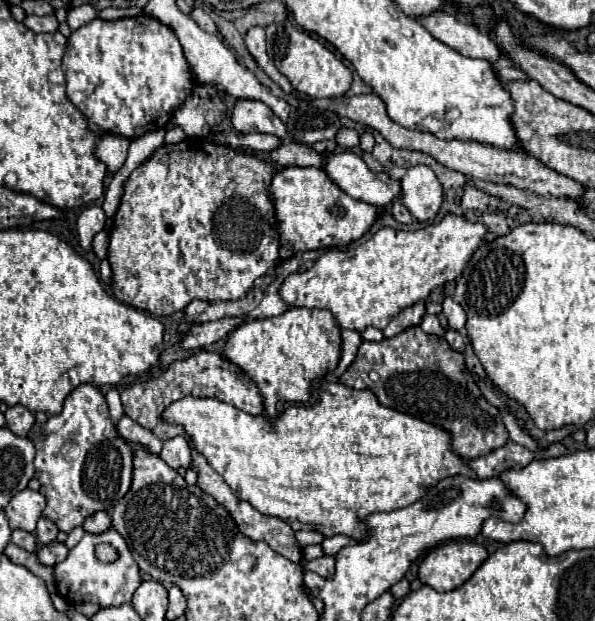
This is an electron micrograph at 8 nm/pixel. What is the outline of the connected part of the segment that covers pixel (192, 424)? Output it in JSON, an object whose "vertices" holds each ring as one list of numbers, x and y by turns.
{"vertices":[[325,382,321,386,321,400,311,406,311,408,305,408,305,406,291,406,287,408,279,420,275,424,271,424,265,416,251,416,251,414,245,414,241,410,237,410,235,406,227,404,227,402,221,402,221,400,215,400,215,398,193,398,193,396,187,396,183,400,177,400,173,402,165,412,163,412,163,418,171,424,181,424,185,426,187,434,195,440,195,446,197,450,209,460,209,464,213,466,213,470,217,474,221,474,225,478,225,482,231,486,231,490,241,498,241,500,247,500,255,510,259,510,261,514,267,514,267,516,277,516,281,520,285,520,293,530,317,530,321,532,323,536,335,536,335,534,345,534,349,538,355,538,355,540,365,540,369,536,369,528,365,524,367,516,375,514,375,512,389,512,389,510,397,510,397,508,403,508,403,506,409,506,413,504,415,500,423,498,425,492,433,486,433,484,439,484,441,480,449,478,449,476,469,476,469,478,477,478,475,472,467,466,467,462,457,456,453,450,451,450,451,436,449,432,445,432,443,428,437,428,435,424,429,424,421,418,415,418,415,416,409,416,409,414,403,414,403,412,397,412,393,408,387,408,383,404,379,404,377,396,373,396,373,392,369,390,355,390,355,388,349,388,349,386,343,386,339,382]]}

